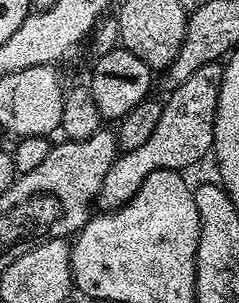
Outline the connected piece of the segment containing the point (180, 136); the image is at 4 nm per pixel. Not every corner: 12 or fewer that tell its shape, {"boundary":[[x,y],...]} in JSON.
{"boundary":[[199,67],[164,98],[143,147],[103,175],[98,210],[122,209],[151,171],[212,150],[221,70]]}

